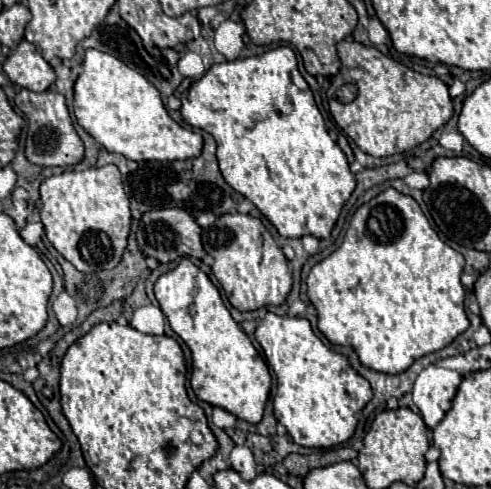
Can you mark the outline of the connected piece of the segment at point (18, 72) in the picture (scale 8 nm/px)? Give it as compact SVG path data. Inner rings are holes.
M26 39L6 59L4 73L12 83L30 91L46 91L56 81L56 73L50 63L46 63L40 51Z

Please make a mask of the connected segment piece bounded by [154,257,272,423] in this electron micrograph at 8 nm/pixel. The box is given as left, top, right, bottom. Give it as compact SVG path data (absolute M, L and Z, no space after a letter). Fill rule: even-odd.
M182 257L172 271L158 277L154 295L174 333L178 333L192 351L194 369L190 383L196 397L210 405L218 405L248 423L258 423L272 385L269 367L248 335L232 319L210 277L188 257Z

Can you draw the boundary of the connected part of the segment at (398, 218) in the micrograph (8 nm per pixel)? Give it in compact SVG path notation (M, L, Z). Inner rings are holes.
M388 187L386 191L382 191L380 195L376 195L374 199L370 199L368 203L364 203L362 207L356 209L354 217L350 219L350 227L346 231L346 237L344 237L342 245L330 257L326 257L324 261L320 261L318 265L314 265L310 269L310 273L308 273L308 297L310 297L312 305L318 311L318 329L334 345L350 345L350 347L356 349L362 365L366 365L374 371L380 371L380 373L396 375L396 373L404 373L418 357L434 353L434 351L450 345L460 333L464 333L468 329L470 321L468 321L466 311L464 311L464 285L460 283L462 269L464 269L464 257L438 237L438 233L432 229L426 215L422 213L420 205L410 195L404 195L404 193L396 191L394 187Z

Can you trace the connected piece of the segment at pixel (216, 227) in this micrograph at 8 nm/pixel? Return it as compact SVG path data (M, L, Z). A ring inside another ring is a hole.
M228 213L202 231L202 245L212 255L212 273L220 281L228 301L238 311L254 311L266 305L282 305L292 289L288 259L272 239L270 231L256 217Z

